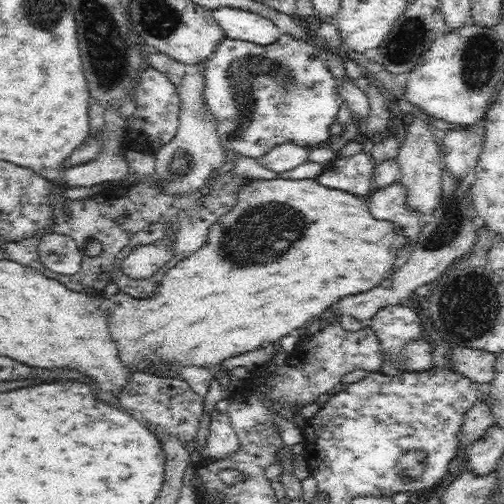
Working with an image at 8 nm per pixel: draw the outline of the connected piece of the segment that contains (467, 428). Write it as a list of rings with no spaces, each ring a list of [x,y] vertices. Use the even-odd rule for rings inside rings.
[[[484,396],[478,402],[474,402],[474,406],[467,411],[458,433],[458,443],[472,444],[480,440],[480,436],[492,425],[494,425],[492,413],[487,405],[487,398]]]

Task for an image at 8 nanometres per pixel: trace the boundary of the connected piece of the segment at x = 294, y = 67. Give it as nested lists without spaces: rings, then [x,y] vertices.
[[[281,33],[276,42],[266,46],[245,40],[225,37],[213,56],[203,64],[203,97],[207,111],[217,122],[218,136],[225,152],[260,158],[274,146],[293,142],[315,147],[328,145],[330,125],[344,104],[337,80],[328,68],[316,41],[296,40],[291,34]]]

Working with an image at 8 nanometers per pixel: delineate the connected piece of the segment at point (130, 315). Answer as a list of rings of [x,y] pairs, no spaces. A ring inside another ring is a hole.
[[[277,178],[275,180],[253,180],[249,185],[244,187],[244,190],[240,192],[240,196],[238,196],[238,203],[236,206],[228,212],[228,214],[224,214],[224,216],[220,217],[216,222],[211,226],[211,230],[209,231],[209,236],[207,237],[207,244],[204,247],[201,247],[196,253],[192,253],[188,258],[185,258],[183,261],[178,261],[176,266],[173,266],[166,274],[163,276],[163,279],[160,281],[158,285],[157,291],[155,292],[156,296],[154,298],[143,298],[136,299],[132,298],[129,294],[125,292],[118,291],[115,295],[111,296],[111,298],[107,299],[107,306],[110,308],[110,320],[108,320],[108,330],[112,335],[112,338],[118,344],[118,350],[120,350],[120,360],[124,362],[124,364],[128,364],[128,366],[132,366],[134,370],[144,370],[146,366],[150,366],[150,370],[153,371],[152,366],[156,366],[156,364],[166,364],[168,362],[171,368],[178,368],[178,366],[202,366],[202,367],[210,367],[214,369],[218,367],[223,360],[226,358],[230,358],[231,356],[238,356],[238,354],[244,354],[245,352],[250,352],[250,350],[258,349],[259,347],[264,346],[265,344],[277,343],[280,338],[286,335],[290,335],[296,332],[297,328],[300,328],[304,325],[307,325],[310,321],[317,320],[327,309],[330,309],[331,306],[338,303],[338,298],[342,298],[342,296],[348,296],[348,294],[360,294],[360,292],[366,292],[366,290],[370,290],[370,288],[374,288],[376,284],[380,284],[380,280],[384,280],[386,278],[386,274],[388,274],[388,270],[392,270],[392,266],[394,266],[394,262],[396,262],[396,254],[398,254],[398,248],[402,246],[402,244],[406,244],[406,239],[402,238],[400,234],[402,234],[402,230],[400,232],[396,232],[396,228],[394,228],[394,224],[392,222],[384,222],[384,220],[376,220],[376,218],[372,218],[372,214],[370,214],[370,210],[368,210],[368,199],[356,196],[356,194],[350,194],[350,192],[342,192],[342,190],[332,190],[332,188],[326,188],[326,186],[322,186],[322,184],[318,184],[317,180],[306,178],[303,180],[286,180],[282,178]]]

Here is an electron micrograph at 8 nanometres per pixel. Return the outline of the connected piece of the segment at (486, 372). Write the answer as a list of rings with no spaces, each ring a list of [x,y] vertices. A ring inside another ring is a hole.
[[[454,347],[450,351],[450,366],[472,382],[492,382],[495,375],[496,354],[478,348]]]

